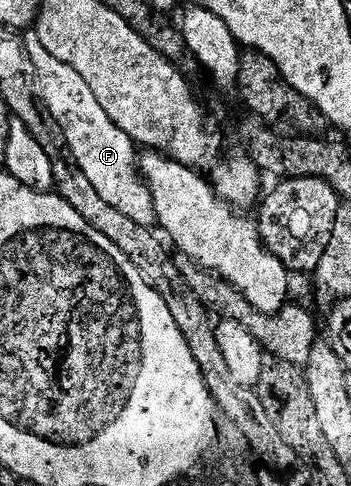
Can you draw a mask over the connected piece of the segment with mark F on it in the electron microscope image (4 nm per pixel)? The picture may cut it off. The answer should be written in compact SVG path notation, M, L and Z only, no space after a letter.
M35 31L26 32L23 40L27 47L27 55L31 55L31 63L35 63L41 102L51 111L55 123L59 123L59 127L63 127L63 135L67 135L67 143L71 143L71 155L75 155L75 163L79 163L79 167L83 167L83 175L87 175L87 179L91 179L95 191L99 191L101 198L107 203L111 203L111 207L115 207L115 211L127 215L130 219L135 219L135 223L140 225L156 226L157 212L153 202L153 192L139 172L139 153L135 148L134 141L107 117L107 113L103 111L102 107L99 107L94 92L87 87L86 80L79 75L79 72L67 66L62 60L55 59L54 55L51 55L43 47L42 40L39 39L39 35Z

